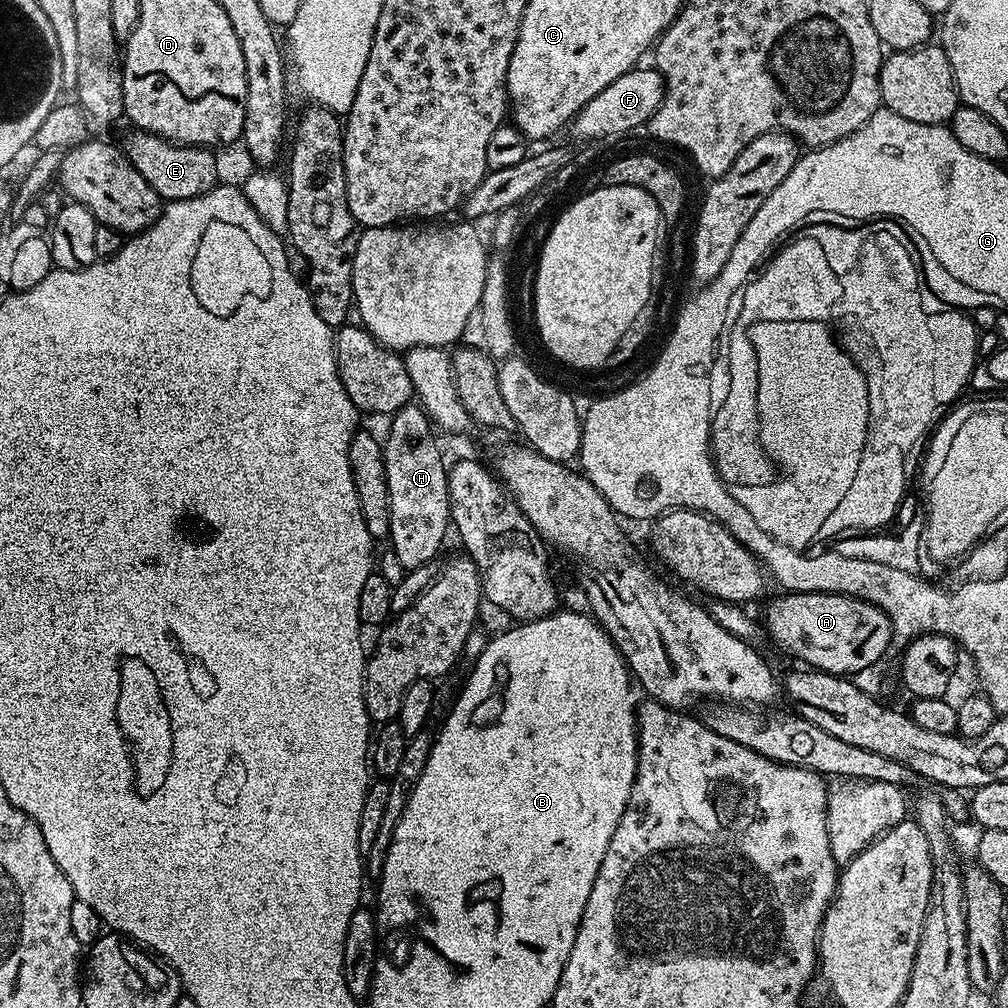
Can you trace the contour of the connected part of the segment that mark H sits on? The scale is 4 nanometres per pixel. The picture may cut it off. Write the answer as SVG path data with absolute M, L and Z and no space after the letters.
M411 403L400 408L393 413L391 420L388 436L383 441L387 493L390 494L390 551L398 554L398 562L402 562L405 570L409 570L432 564L448 532L450 536L448 468L442 462L439 441L432 434L432 422L419 405Z

